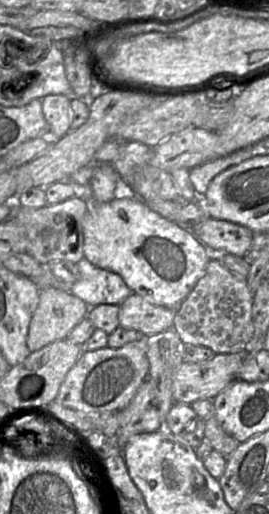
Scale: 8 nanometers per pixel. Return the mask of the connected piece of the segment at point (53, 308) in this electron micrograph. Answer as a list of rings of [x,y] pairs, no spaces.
[[[47,288],[39,290],[39,301],[29,323],[26,345],[30,352],[65,339],[72,328],[86,317],[89,306],[68,289]]]

